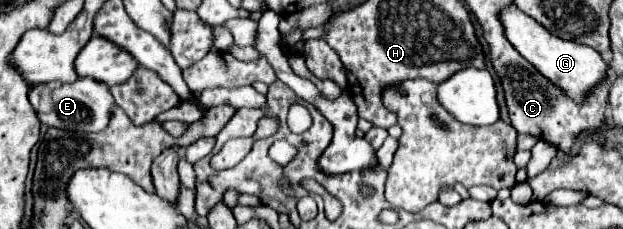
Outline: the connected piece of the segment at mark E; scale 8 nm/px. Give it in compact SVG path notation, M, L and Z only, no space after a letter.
M80 78L70 84L60 84L60 82L36 84L30 88L28 98L44 126L66 128L66 130L84 130L84 132L100 132L102 128L106 128L110 120L110 108L114 106L114 98L110 96L108 86L92 78Z

